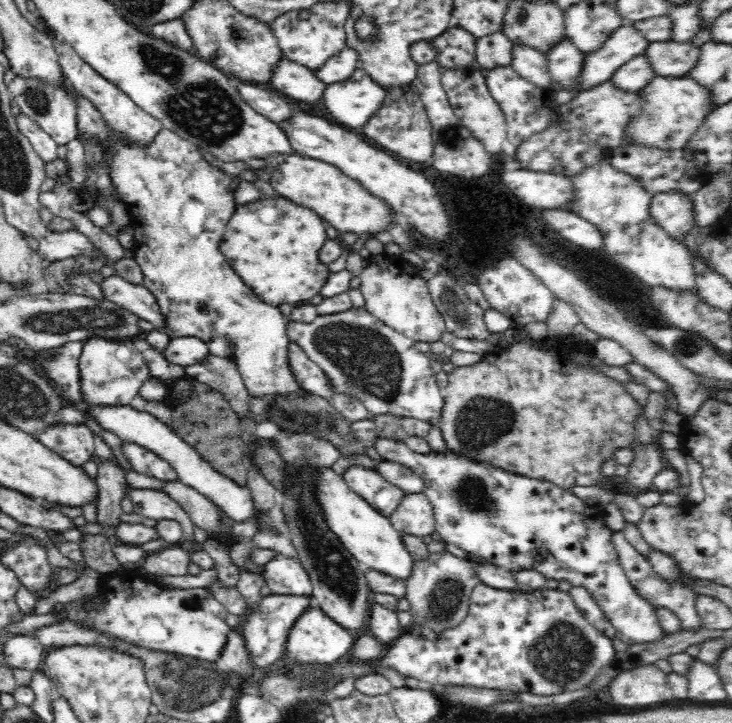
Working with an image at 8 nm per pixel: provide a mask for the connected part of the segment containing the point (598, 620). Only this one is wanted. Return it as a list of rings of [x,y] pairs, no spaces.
[[[572,588],[568,590],[568,597],[578,611],[578,614],[584,618],[586,622],[594,630],[597,630],[602,636],[613,639],[615,636],[614,627],[603,617],[602,611],[597,608],[596,603],[588,596],[582,588]]]

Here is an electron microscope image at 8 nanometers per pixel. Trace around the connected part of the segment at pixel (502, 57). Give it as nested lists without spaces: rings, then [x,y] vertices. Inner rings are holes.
[[[496,31],[480,37],[476,44],[476,60],[486,69],[512,66],[515,44],[503,33]]]

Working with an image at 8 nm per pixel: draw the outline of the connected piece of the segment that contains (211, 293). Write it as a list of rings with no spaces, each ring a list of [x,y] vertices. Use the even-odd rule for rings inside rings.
[[[167,129],[161,130],[148,149],[119,150],[113,166],[113,182],[125,198],[132,220],[130,227],[136,232],[133,236],[136,242],[134,260],[144,273],[143,285],[156,295],[168,317],[166,333],[171,337],[195,336],[206,341],[212,355],[232,361],[250,397],[309,401],[311,393],[300,382],[290,363],[288,321],[278,307],[254,298],[218,251],[224,224],[236,206],[229,190],[233,178],[208,164],[192,142]]]

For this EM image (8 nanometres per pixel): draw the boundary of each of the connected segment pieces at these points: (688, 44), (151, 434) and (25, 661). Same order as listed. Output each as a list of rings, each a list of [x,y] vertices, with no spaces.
[[[694,41],[651,42],[646,50],[656,74],[663,77],[690,76],[702,56],[702,44]]]
[[[114,406],[114,408],[90,408],[106,430],[118,435],[125,443],[138,444],[148,447],[176,469],[178,478],[196,488],[198,492],[206,495],[212,502],[218,503],[234,519],[239,522],[251,513],[251,502],[246,488],[236,486],[232,481],[224,478],[221,474],[214,472],[212,467],[204,462],[200,455],[185,442],[180,440],[164,423],[146,411],[138,411],[126,406]]]
[[[15,635],[2,645],[3,660],[12,668],[31,670],[38,668],[45,653],[45,648],[38,645],[31,636]]]

